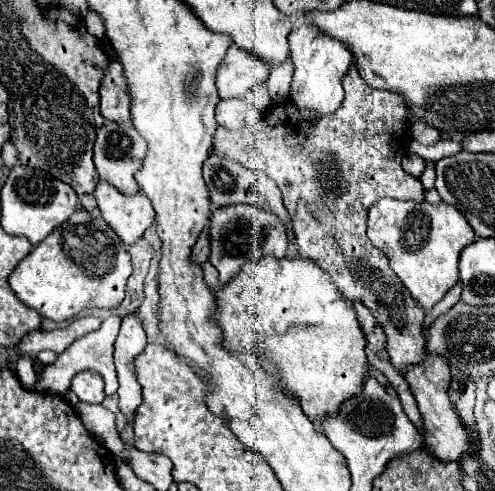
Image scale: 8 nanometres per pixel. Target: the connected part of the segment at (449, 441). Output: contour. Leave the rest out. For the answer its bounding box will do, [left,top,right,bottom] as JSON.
[405,354,471,462]

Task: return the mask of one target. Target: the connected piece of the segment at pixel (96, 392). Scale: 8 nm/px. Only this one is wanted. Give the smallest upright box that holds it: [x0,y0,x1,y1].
[71,370,105,404]

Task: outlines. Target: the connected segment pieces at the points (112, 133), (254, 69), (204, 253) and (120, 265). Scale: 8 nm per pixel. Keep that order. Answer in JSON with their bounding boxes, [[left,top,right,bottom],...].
[[93,122,145,192],[217,44,269,98],[193,228,209,264],[9,210,131,322]]

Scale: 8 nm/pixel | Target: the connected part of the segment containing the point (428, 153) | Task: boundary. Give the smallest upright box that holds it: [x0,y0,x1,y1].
[409,140,463,162]

